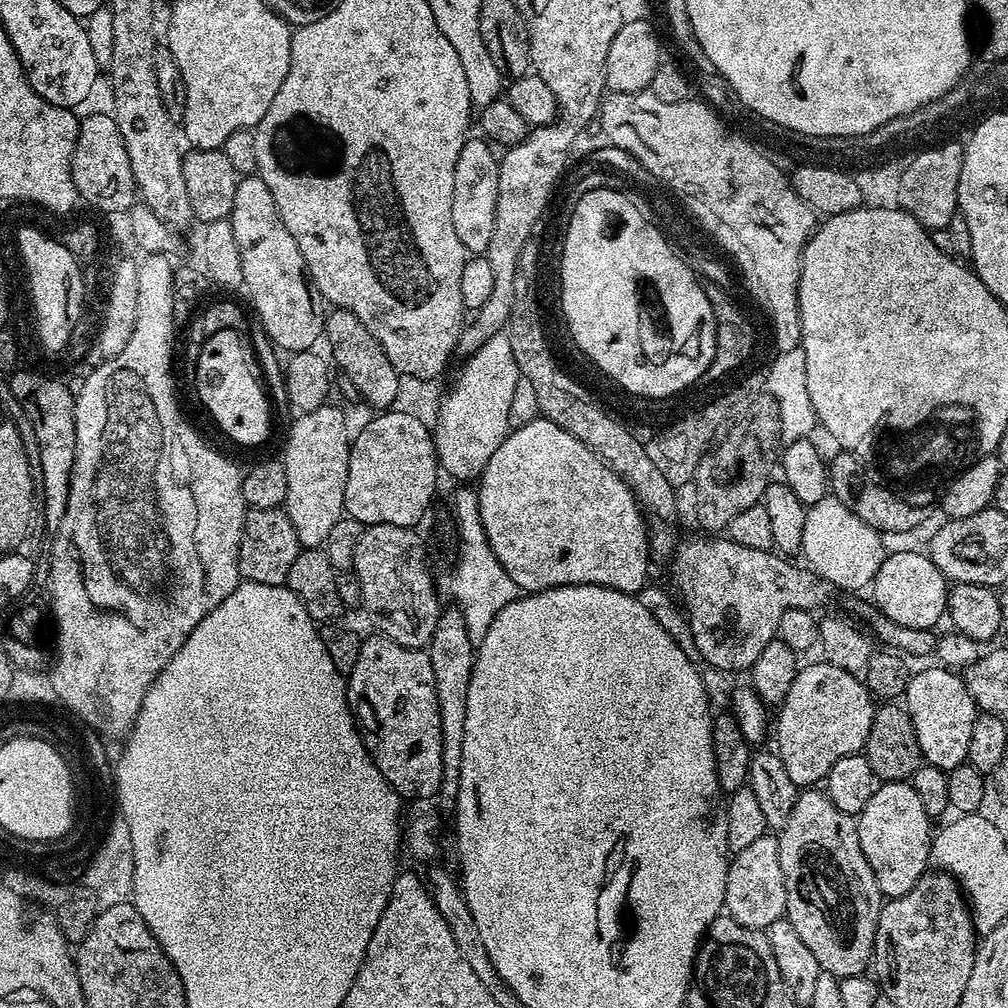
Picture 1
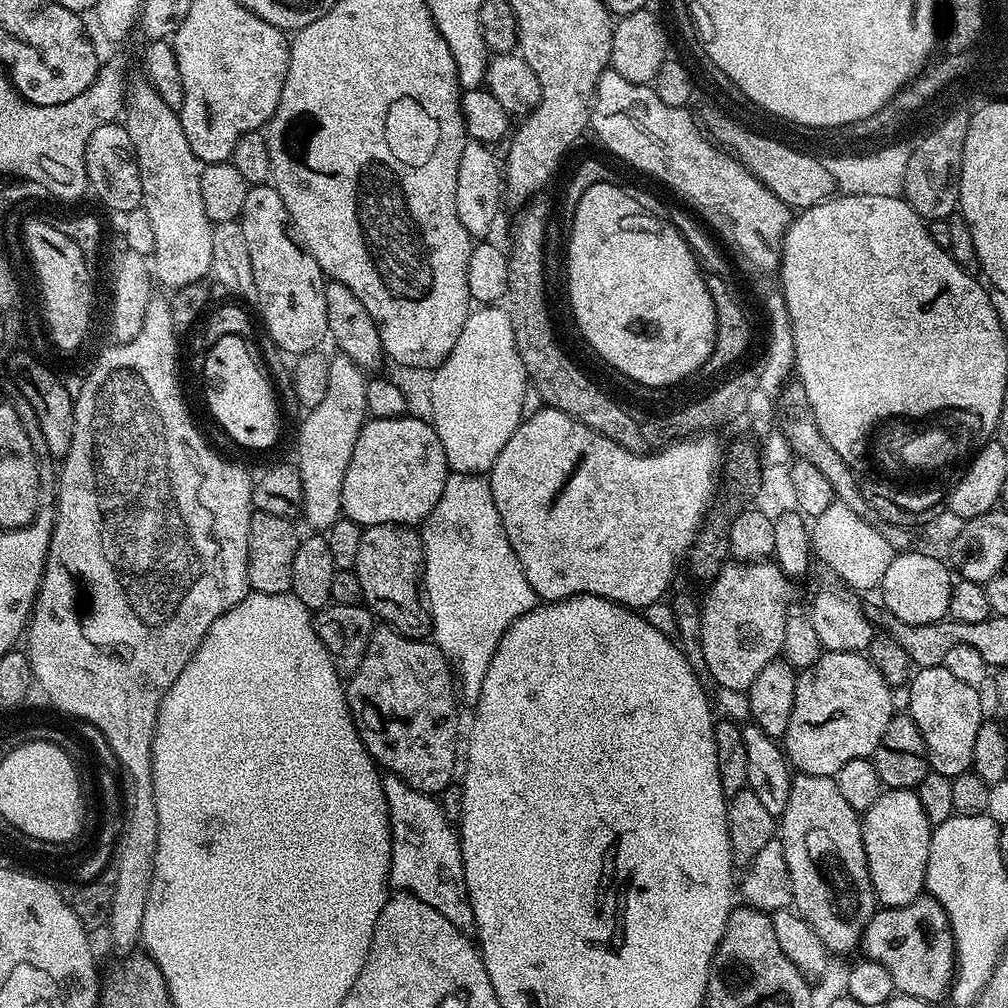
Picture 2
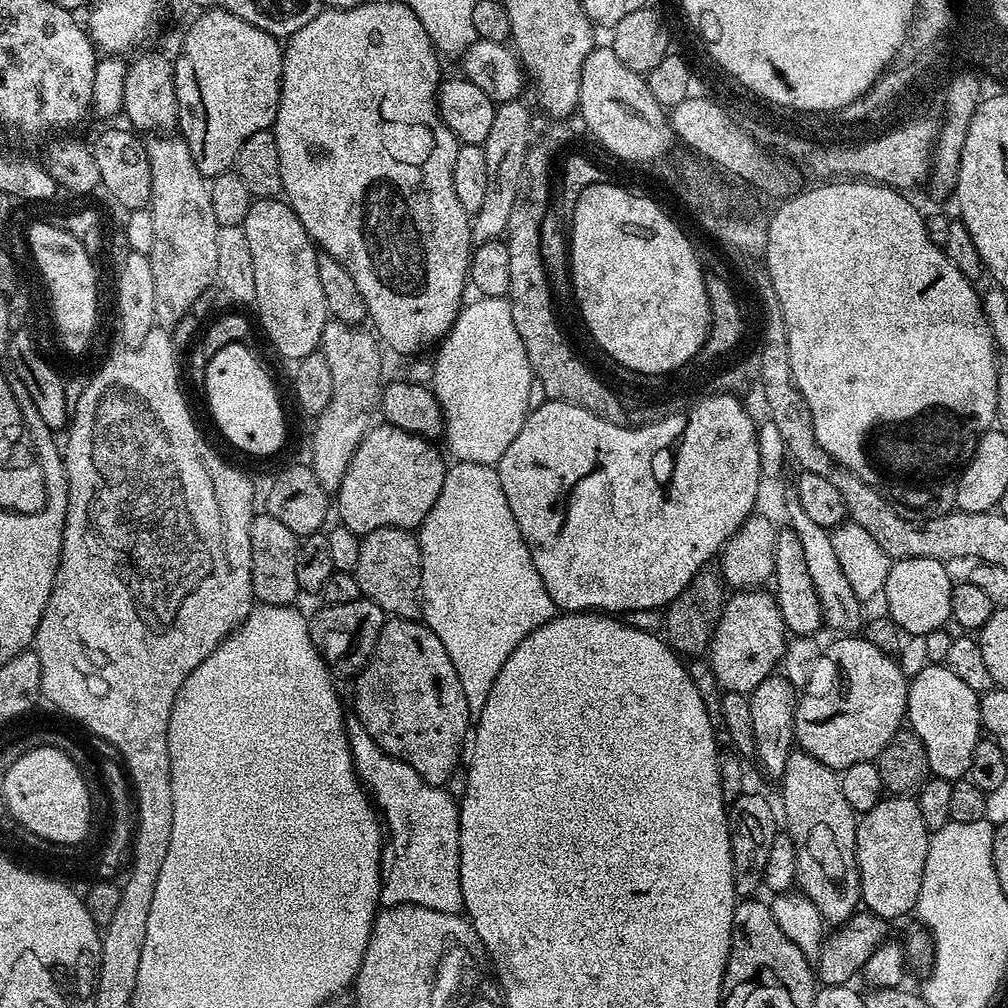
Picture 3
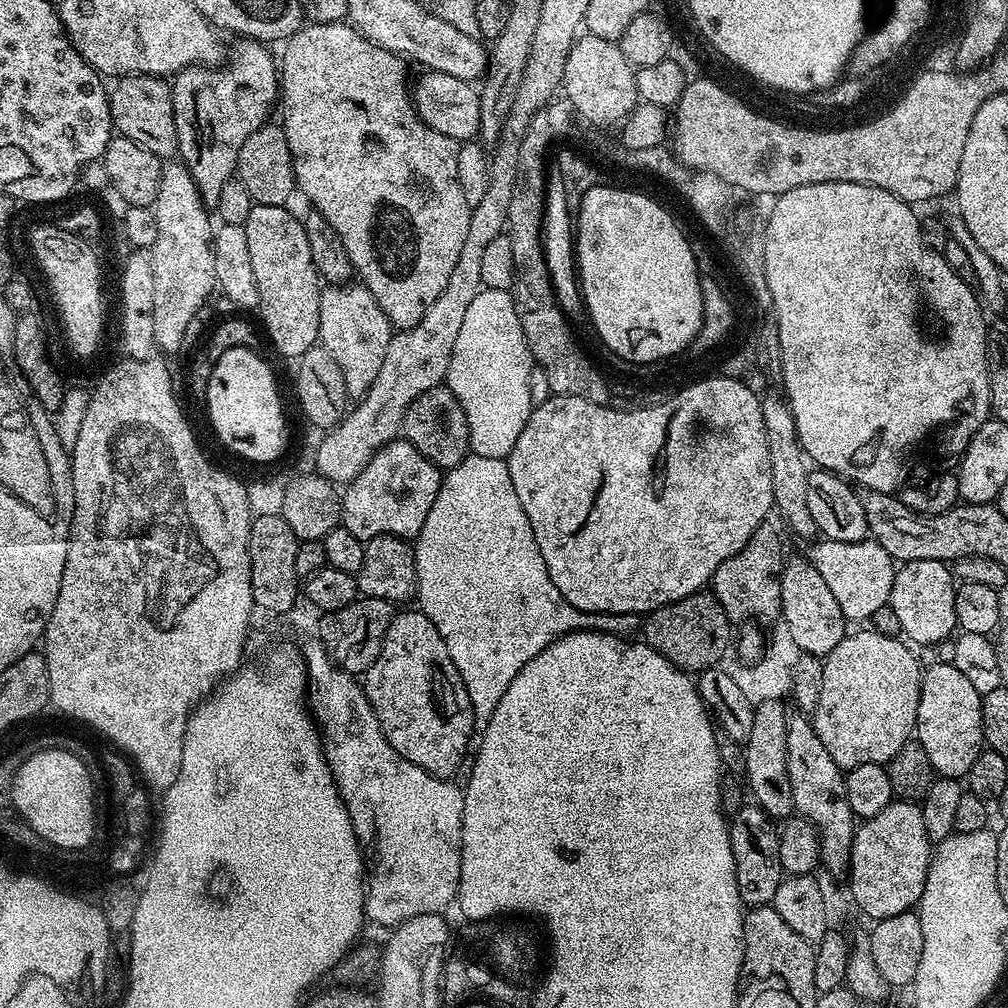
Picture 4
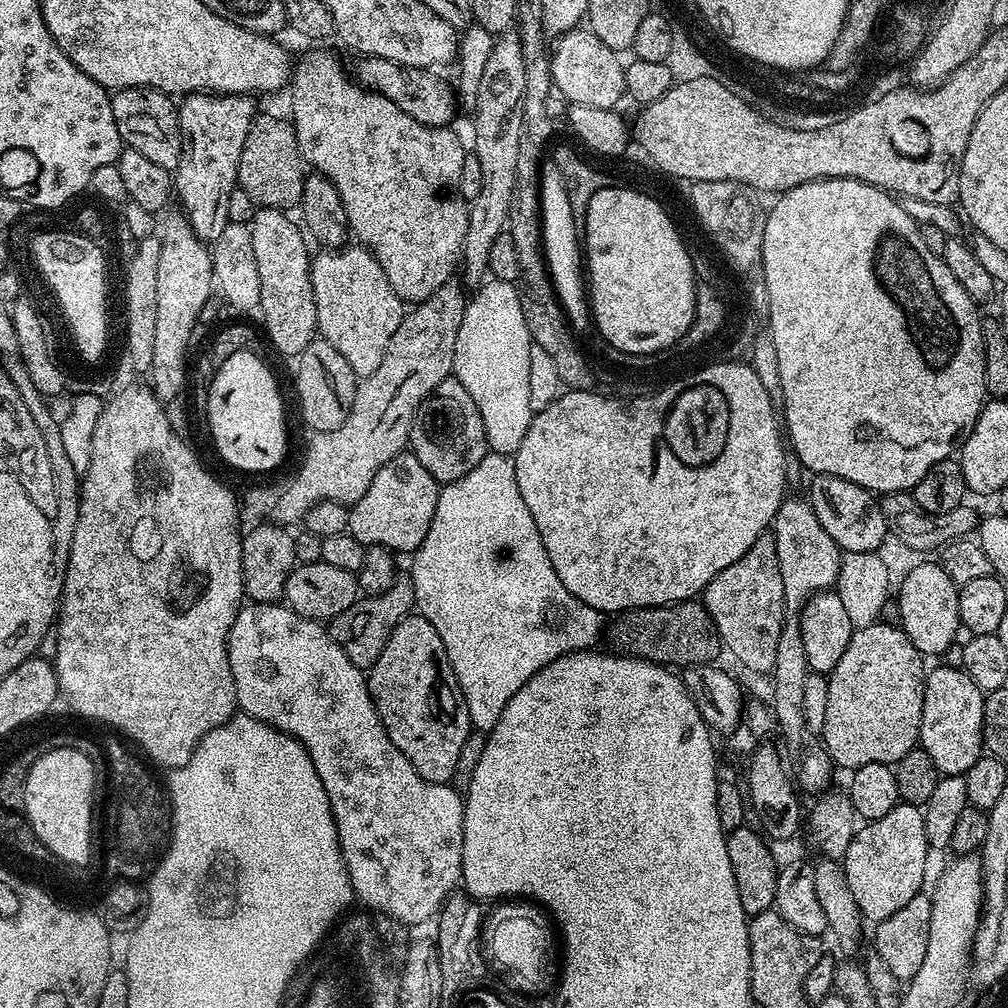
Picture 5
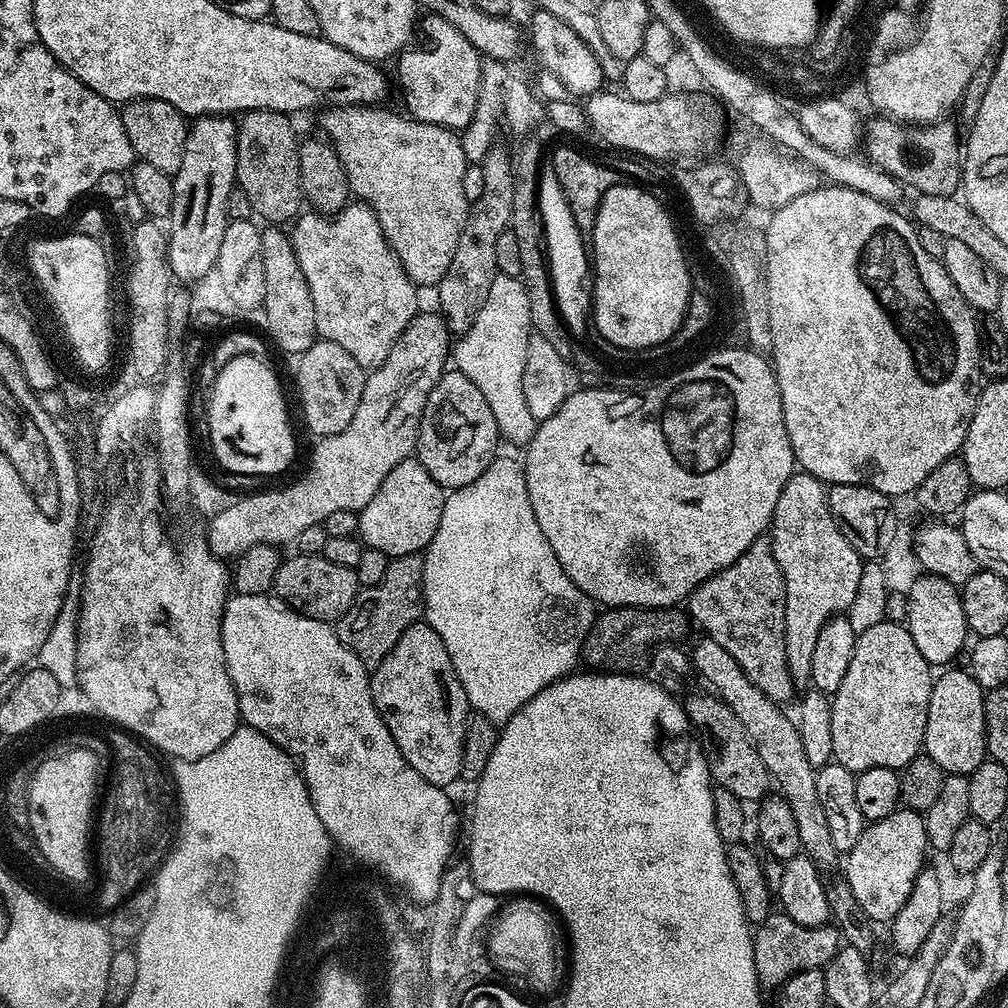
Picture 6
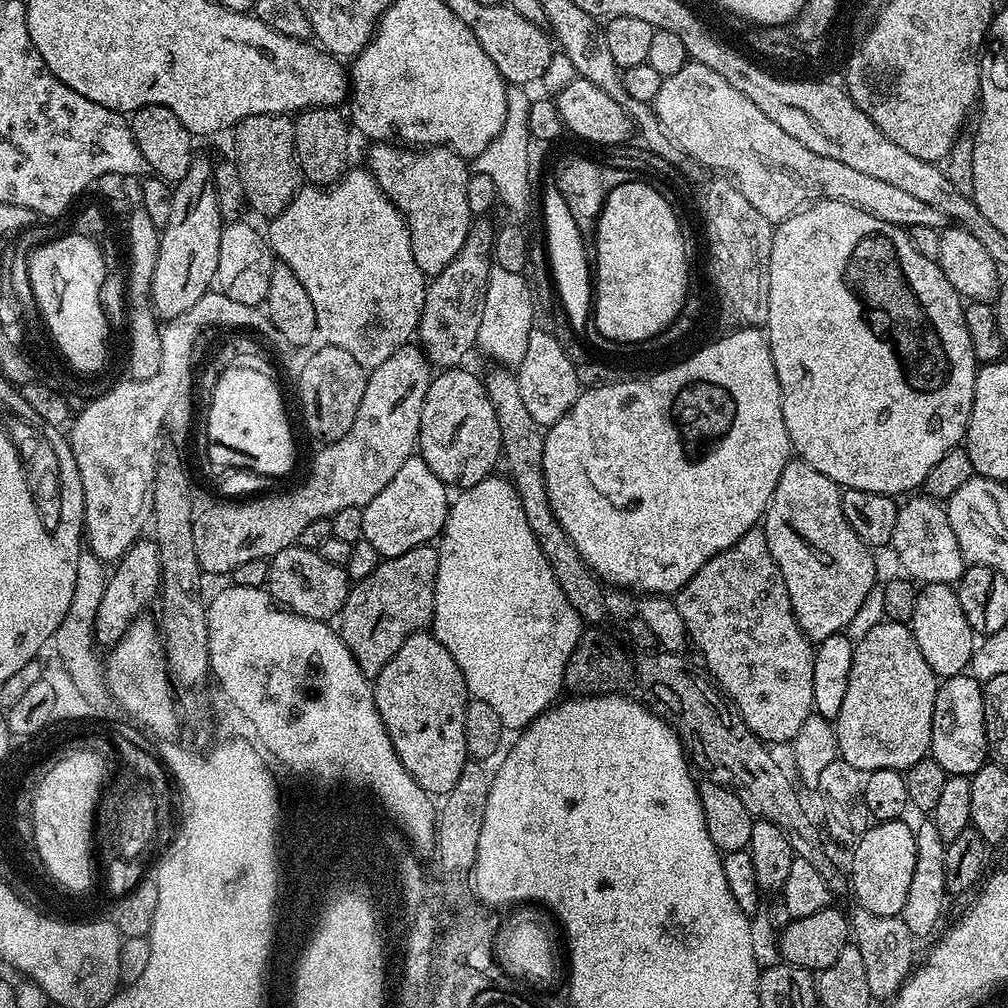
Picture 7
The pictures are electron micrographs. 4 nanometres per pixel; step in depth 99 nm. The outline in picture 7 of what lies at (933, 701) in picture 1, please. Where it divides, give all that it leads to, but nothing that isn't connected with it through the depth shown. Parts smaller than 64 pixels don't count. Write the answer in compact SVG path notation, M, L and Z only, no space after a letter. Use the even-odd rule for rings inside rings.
M971 674L949 676L939 681L934 698L934 722L932 723L931 759L942 766L949 776L972 777L988 760L988 743L984 733L984 689L981 681L975 680Z

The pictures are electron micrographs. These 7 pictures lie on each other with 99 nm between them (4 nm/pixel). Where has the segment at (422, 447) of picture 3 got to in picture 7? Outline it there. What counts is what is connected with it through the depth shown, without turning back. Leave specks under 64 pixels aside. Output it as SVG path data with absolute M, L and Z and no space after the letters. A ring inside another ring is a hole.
M419 454L408 456L406 462L398 466L398 474L364 505L363 540L370 542L381 558L406 554L406 550L414 550L414 546L432 544L444 531L450 503L448 492L449 485L440 481Z

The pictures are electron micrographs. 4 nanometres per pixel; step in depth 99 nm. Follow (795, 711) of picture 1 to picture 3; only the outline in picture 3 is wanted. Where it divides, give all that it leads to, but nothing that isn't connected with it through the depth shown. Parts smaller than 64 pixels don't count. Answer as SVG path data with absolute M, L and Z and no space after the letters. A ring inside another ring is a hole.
M844 634L832 645L825 647L821 651L820 657L814 663L812 673L810 673L810 680L802 689L802 695L799 697L796 706L796 739L795 743L798 745L799 751L808 752L814 758L818 758L818 762L822 762L826 766L843 770L854 766L858 762L872 762L879 756L880 752L886 746L886 742L890 742L890 738L894 738L896 732L901 731L902 725L905 723L908 714L908 685L910 683L909 677L904 677L904 672L895 664L896 661L891 655L884 653L882 650L874 646L874 644L864 638L860 634Z

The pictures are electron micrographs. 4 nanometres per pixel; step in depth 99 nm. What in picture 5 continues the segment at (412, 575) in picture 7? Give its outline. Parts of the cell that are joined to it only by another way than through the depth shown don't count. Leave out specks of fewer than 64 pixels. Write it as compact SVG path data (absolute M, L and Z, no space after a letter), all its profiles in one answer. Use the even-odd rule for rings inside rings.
M396 578L384 593L365 595L357 599L356 603L350 606L350 610L335 616L330 621L332 637L338 642L338 646L342 646L346 658L350 658L354 666L358 666L361 670L370 669L374 666L374 662L378 662L398 622L402 622L402 618L413 611L415 603L414 586L411 579Z

